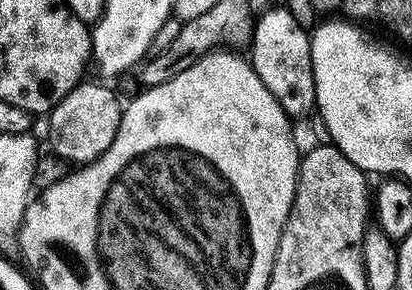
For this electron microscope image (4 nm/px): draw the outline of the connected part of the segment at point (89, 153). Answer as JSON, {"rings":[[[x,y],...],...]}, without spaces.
{"rings":[[[81,82],[72,88],[67,95],[54,106],[52,112],[48,113],[49,120],[49,144],[48,146],[61,160],[70,162],[74,160],[77,166],[85,166],[102,156],[111,146],[115,134],[119,130],[119,122],[123,111],[122,101],[117,101],[117,96],[109,88],[103,88],[99,84],[87,84]]]}

